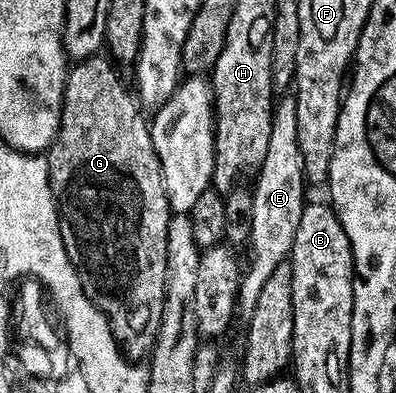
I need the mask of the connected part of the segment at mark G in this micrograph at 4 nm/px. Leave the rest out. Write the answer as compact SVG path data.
M95 53L88 59L79 59L69 68L66 77L66 88L62 98L62 112L60 113L60 125L54 138L54 142L48 148L45 156L50 174L50 188L54 194L54 201L58 205L58 217L60 220L60 233L64 241L64 249L72 261L72 265L78 270L78 280L92 305L96 305L99 311L110 321L114 332L114 338L118 340L123 352L131 360L142 361L151 354L156 338L156 328L162 322L162 310L166 300L166 270L168 269L168 225L170 224L171 210L166 186L162 180L162 166L156 157L156 149L152 145L150 136L150 124L147 116L142 116L140 104L133 94L126 92L124 84L118 80L115 64L109 58Z

